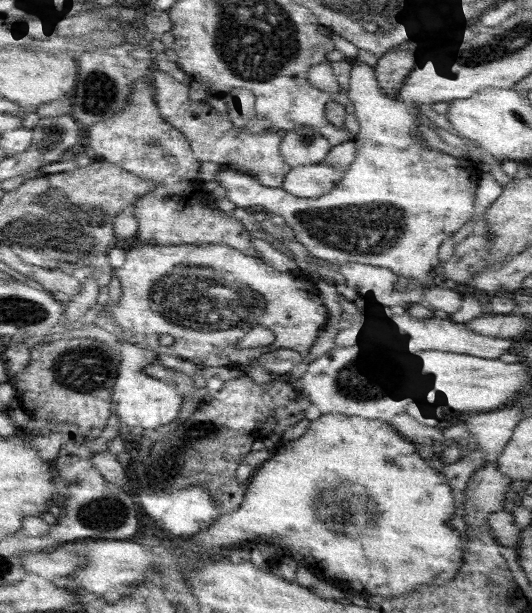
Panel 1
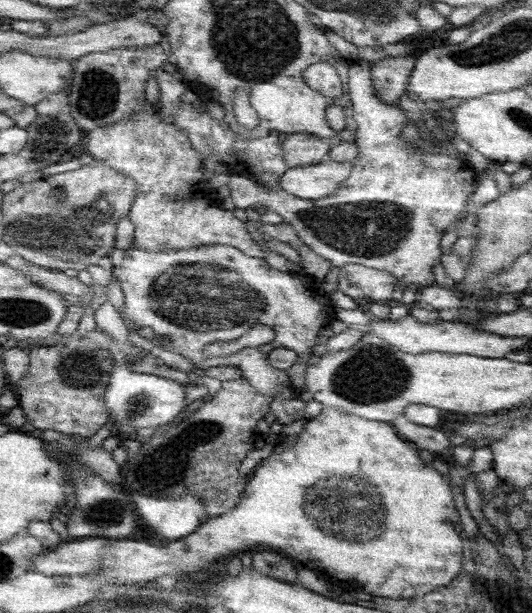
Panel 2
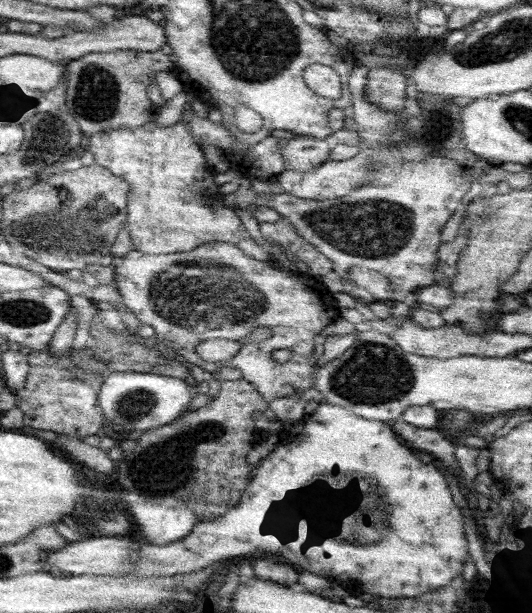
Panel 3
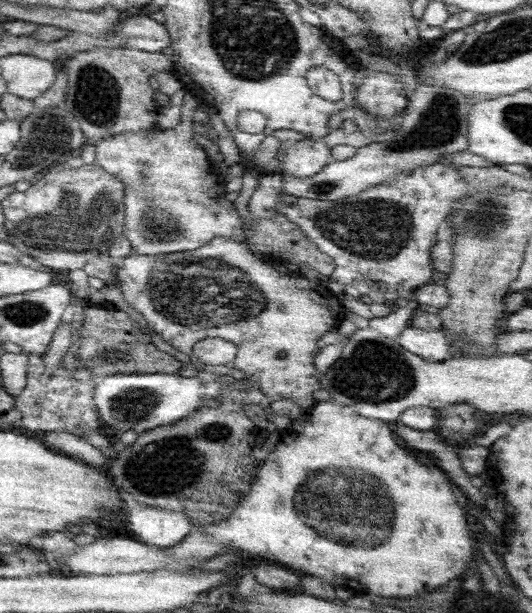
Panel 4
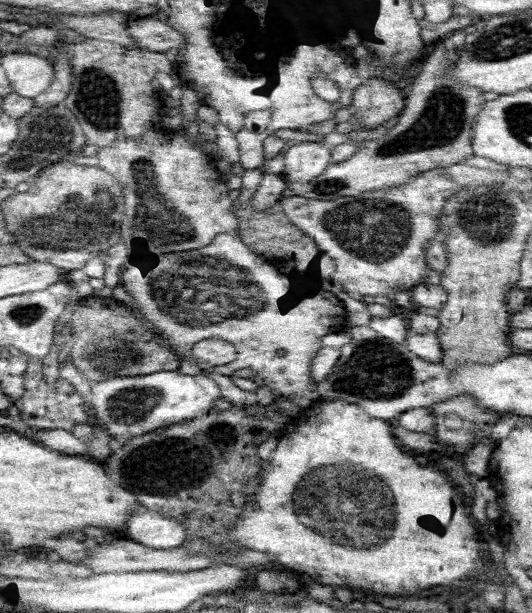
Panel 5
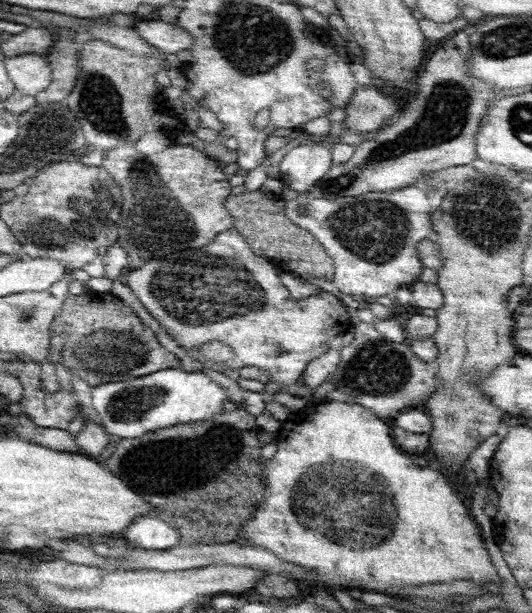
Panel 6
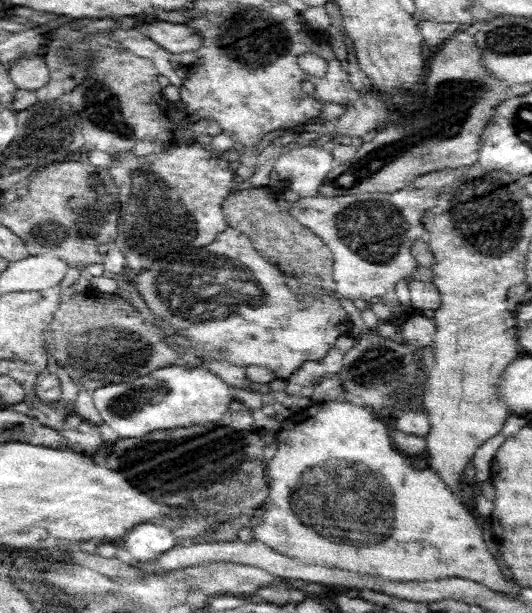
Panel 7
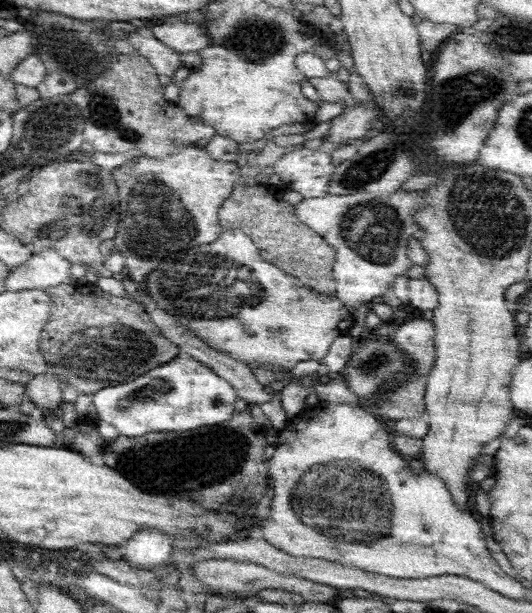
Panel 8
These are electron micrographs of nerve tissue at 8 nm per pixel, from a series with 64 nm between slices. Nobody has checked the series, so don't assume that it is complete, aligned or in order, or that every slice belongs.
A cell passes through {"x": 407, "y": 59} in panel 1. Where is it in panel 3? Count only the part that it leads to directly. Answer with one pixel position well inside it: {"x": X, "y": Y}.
{"x": 386, "y": 89}

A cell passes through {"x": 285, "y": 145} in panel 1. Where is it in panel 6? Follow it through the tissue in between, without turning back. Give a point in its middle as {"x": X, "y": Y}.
{"x": 300, "y": 170}

